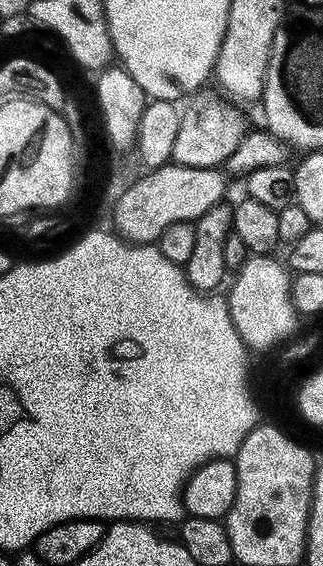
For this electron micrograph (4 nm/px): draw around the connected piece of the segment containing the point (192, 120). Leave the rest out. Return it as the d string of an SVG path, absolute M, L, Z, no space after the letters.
M201 90L188 101L189 105L184 105L181 113L181 125L179 126L179 135L175 138L175 150L173 151L172 163L182 164L187 167L205 167L216 168L224 165L229 155L235 153L240 146L240 142L247 133L245 126L245 116L236 108L236 103L230 102L224 95L216 96L213 92Z

